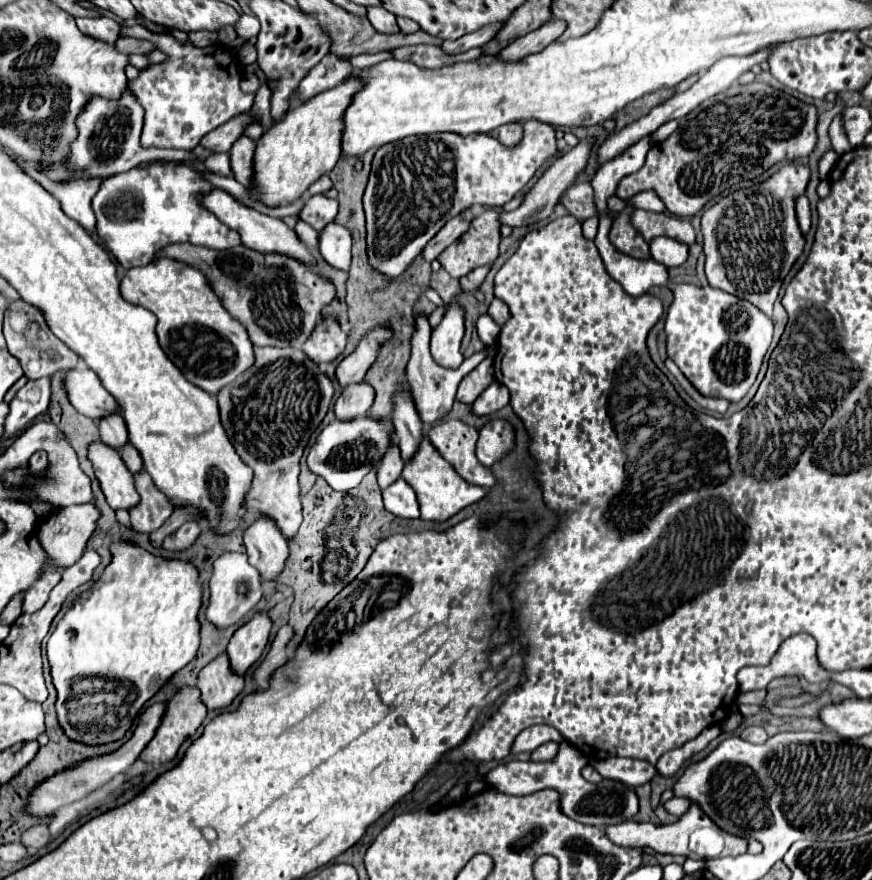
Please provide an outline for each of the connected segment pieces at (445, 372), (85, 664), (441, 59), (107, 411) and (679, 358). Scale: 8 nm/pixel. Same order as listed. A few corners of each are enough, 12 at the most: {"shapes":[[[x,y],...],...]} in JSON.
{"shapes":[[[417,319],[407,385],[423,423],[443,419],[459,381],[487,357],[487,347],[463,365],[439,367],[429,355],[431,327]],[[129,541],[47,641],[57,721],[72,679],[137,687],[131,718],[199,647],[187,561]],[[437,45],[395,49],[395,59],[437,67],[477,59],[481,49],[445,55]],[[91,369],[67,371],[71,405],[93,421],[121,411]],[[671,283],[667,355],[705,397],[741,401],[773,321]]]}

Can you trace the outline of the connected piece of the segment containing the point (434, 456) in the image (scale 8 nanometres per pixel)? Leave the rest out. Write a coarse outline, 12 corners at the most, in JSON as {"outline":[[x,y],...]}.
{"outline":[[425,437],[403,479],[421,519],[441,523],[487,491],[461,479]]}

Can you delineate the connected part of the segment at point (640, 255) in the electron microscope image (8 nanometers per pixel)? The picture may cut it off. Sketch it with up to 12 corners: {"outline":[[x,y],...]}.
{"outline":[[631,205],[613,219],[609,237],[635,259],[649,255],[644,238],[630,222]]}

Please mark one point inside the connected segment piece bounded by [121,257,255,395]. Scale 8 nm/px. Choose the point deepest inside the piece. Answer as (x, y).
(211, 348)

